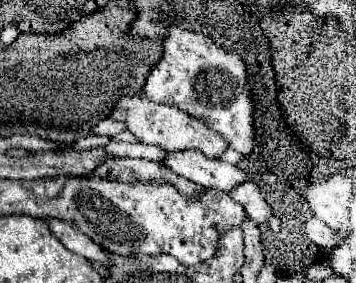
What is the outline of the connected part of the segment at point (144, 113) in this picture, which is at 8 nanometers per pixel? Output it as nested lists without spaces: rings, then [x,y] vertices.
[[[134,94],[122,98],[114,110],[108,116],[110,120],[118,120],[126,124],[126,130],[136,136],[138,142],[150,144],[150,146],[160,146],[166,152],[170,150],[200,150],[206,158],[220,158],[222,152],[228,148],[228,142],[208,130],[204,122],[198,122],[196,118],[190,118],[186,112],[178,108],[170,108],[164,104],[156,104],[148,100],[144,94]]]

